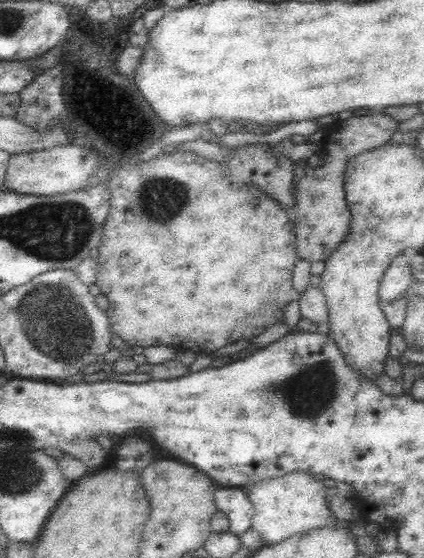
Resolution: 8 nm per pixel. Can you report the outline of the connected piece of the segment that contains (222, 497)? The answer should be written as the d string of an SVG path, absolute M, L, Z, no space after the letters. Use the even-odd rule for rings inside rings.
M220 487L213 499L216 508L228 517L231 533L240 536L251 528L254 507L245 490Z

